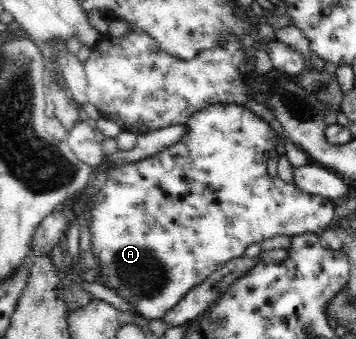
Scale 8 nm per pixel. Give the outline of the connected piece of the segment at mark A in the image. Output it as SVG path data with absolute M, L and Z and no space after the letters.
M214 103L207 107L201 108L199 111L193 112L183 124L183 133L181 137L174 141L168 148L140 160L135 164L128 164L114 168L106 169L106 184L93 197L90 203L89 228L92 236L93 258L97 262L97 270L99 270L99 280L102 284L112 290L116 296L122 298L134 311L134 316L144 318L146 320L162 319L172 309L172 306L179 302L186 291L193 287L196 281L199 281L220 263L228 262L237 256L244 255L245 249L252 243L262 243L267 238L276 236L300 236L304 232L321 234L326 228L333 223L335 217L336 203L321 198L320 196L310 195L302 192L295 184L284 184L280 178L271 180L267 173L266 150L277 149L280 144L278 132L272 128L263 117L257 115L252 109L245 105Z

